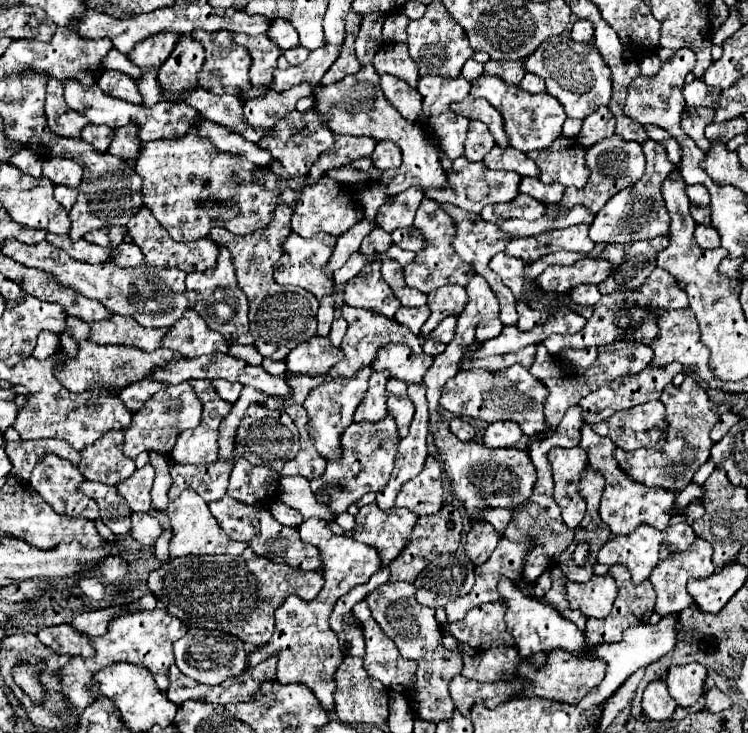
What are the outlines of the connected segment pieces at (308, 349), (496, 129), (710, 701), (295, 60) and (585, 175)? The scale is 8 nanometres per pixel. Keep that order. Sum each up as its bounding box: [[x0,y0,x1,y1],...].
[[287,336,343,374],[451,96,509,146],[705,688,731,712],[283,46,309,66],[527,136,591,188]]

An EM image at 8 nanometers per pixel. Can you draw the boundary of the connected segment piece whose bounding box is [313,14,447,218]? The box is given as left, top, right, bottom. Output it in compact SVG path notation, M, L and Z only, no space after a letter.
M367 14L363 18L357 42L355 42L355 50L361 62L361 70L357 74L349 74L347 78L329 84L329 86L321 86L317 90L315 96L315 104L313 108L321 114L323 126L327 126L333 134L353 134L353 136L371 136L375 140L391 140L401 148L403 154L403 164L399 166L399 170L393 172L383 172L383 178L371 186L367 186L361 192L361 200L365 204L365 214L367 218L373 218L377 214L377 208L389 198L395 196L411 186L419 186L419 188L429 188L429 186L445 186L447 178L445 172L439 164L439 152L433 144L427 142L425 132L421 130L421 126L417 122L409 122L405 120L395 108L391 108L391 104L387 102L381 86L379 86L379 74L375 72L375 68L371 66L375 50L379 50L381 46L381 26L383 26L385 18L383 14Z

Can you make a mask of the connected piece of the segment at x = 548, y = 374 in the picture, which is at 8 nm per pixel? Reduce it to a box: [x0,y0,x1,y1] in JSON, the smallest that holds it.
[529,344,653,440]

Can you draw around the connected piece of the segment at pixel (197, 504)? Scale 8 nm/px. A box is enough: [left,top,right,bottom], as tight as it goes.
[167,490,247,558]

